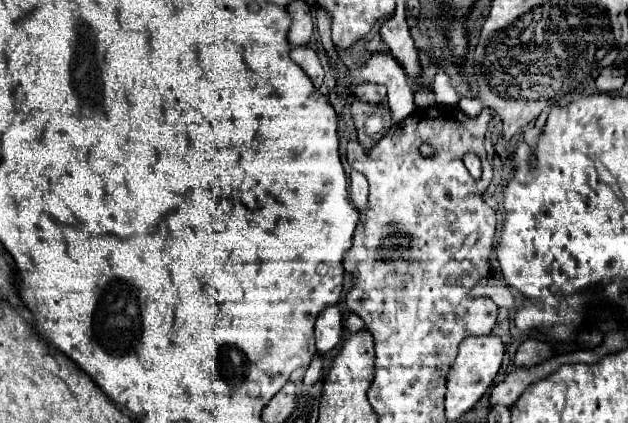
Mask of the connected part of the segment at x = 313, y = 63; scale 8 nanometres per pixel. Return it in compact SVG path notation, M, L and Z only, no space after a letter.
M305 45L305 47L293 47L289 51L289 57L311 77L311 81L315 83L315 87L319 87L323 83L323 67L319 63L319 57L315 53L313 47Z

